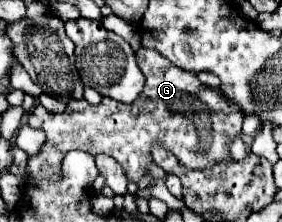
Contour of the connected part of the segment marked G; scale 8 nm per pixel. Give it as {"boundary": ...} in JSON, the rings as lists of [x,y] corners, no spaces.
{"boundary":[[[138,49],[136,61],[146,77],[146,85],[134,103],[120,103],[104,97],[100,105],[90,105],[86,99],[72,101],[64,113],[50,113],[42,105],[34,107],[28,115],[28,125],[42,129],[46,141],[40,153],[28,157],[26,183],[32,179],[56,179],[64,155],[74,149],[90,155],[110,155],[122,165],[132,183],[140,183],[148,177],[154,143],[164,145],[190,169],[206,169],[214,163],[232,161],[230,145],[242,133],[240,109],[230,103],[222,91],[204,87],[194,73],[182,71],[152,49]]]}

